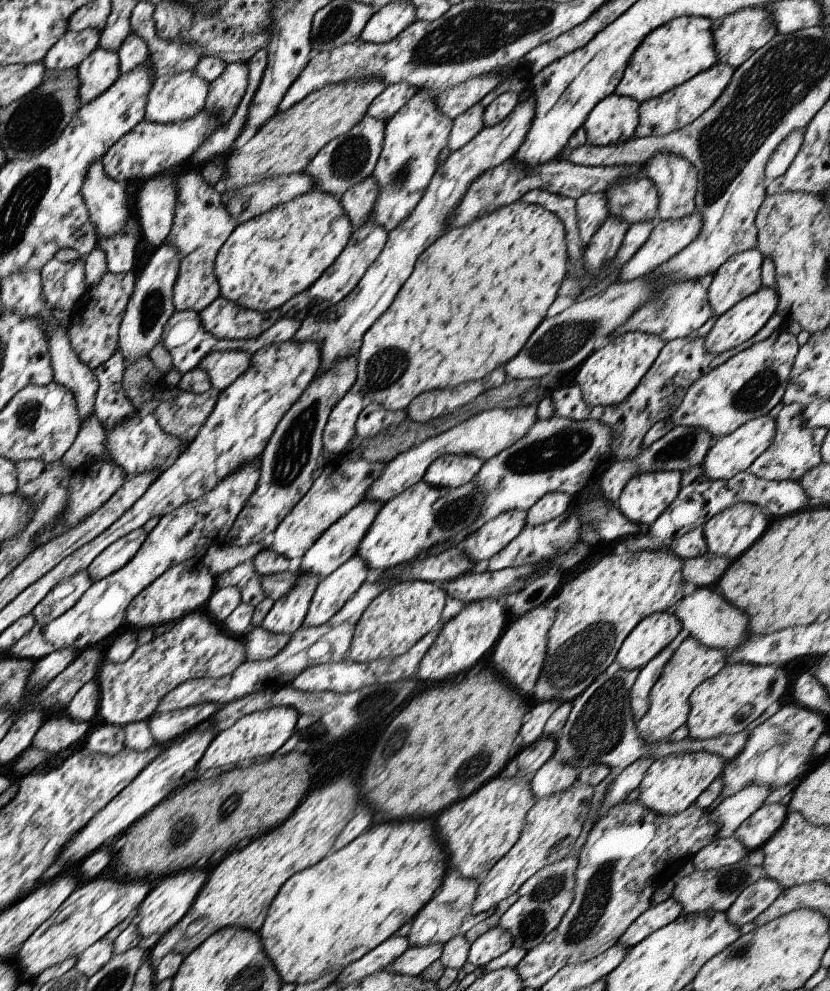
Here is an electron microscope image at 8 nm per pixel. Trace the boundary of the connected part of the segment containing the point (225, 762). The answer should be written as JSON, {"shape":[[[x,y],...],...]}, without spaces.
{"shape":[[[277,706],[263,711],[244,715],[230,728],[218,732],[208,745],[204,756],[199,760],[198,773],[202,774],[210,768],[231,768],[233,764],[253,762],[260,756],[272,756],[282,745],[295,734],[299,712],[292,706]]]}

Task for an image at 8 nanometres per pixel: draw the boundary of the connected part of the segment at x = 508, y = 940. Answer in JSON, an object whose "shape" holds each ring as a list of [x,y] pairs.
{"shape":[[[498,924],[471,943],[467,960],[476,967],[483,967],[487,962],[501,957],[512,947],[512,935]]]}

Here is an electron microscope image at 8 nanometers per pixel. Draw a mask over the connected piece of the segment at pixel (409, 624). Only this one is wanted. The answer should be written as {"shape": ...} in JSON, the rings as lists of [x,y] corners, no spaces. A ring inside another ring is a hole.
{"shape":[[[410,580],[386,587],[370,601],[356,623],[347,659],[354,663],[371,663],[376,659],[393,658],[408,652],[440,621],[446,595],[446,590],[438,582]]]}

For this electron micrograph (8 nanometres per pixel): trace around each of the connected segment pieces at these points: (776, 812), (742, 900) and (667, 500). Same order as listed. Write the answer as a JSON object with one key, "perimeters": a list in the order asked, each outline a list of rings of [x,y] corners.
{"perimeters":[[[[780,802],[764,803],[735,830],[734,836],[746,845],[749,852],[762,848],[784,824],[788,812],[787,805]]],[[[766,876],[760,877],[754,884],[742,891],[742,894],[730,906],[726,914],[732,924],[739,927],[746,922],[756,920],[784,892],[784,887],[777,880]]],[[[666,471],[634,475],[622,489],[616,506],[627,519],[639,524],[642,530],[648,531],[648,528],[666,510],[666,507],[676,500],[681,489],[681,473],[681,471]]]]}

